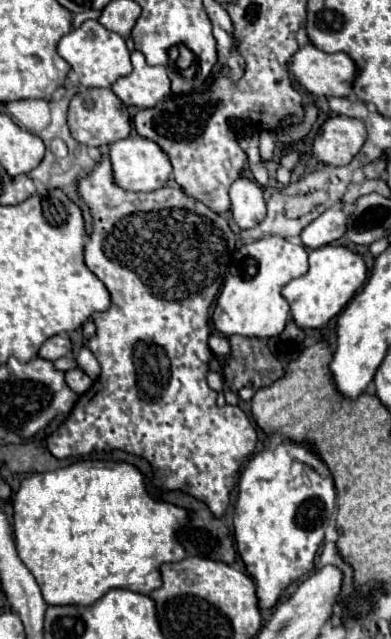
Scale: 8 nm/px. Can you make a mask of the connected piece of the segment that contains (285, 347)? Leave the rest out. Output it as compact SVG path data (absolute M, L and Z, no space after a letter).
M293 319L287 321L287 327L283 329L281 335L271 337L269 339L269 349L271 353L281 361L281 363L291 363L295 361L295 357L299 357L299 353L303 351L303 339L305 333L301 327L295 325Z

